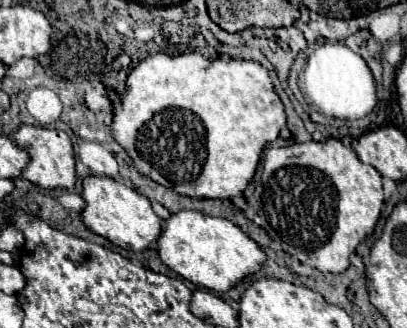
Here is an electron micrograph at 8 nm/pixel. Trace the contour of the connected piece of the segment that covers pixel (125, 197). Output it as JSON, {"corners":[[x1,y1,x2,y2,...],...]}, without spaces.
{"corners":[[86,177,82,185,84,185,82,197,86,201,86,209,82,211,82,221,84,225,88,225,88,229,106,237,116,247,136,253,156,243,164,219,154,213,148,197,140,195,138,191,126,187,120,181,114,181,112,177]]}

